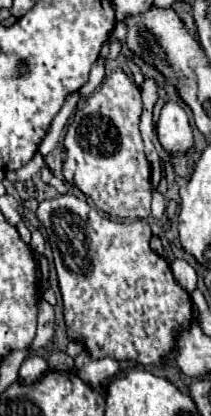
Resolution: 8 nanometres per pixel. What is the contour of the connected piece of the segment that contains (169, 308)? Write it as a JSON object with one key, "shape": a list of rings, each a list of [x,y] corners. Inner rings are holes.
{"shape":[[[75,195],[41,201],[37,217],[45,225],[53,249],[69,339],[81,343],[93,359],[111,357],[115,361],[135,361],[143,367],[167,359],[173,351],[177,331],[193,321],[193,309],[189,293],[179,287],[167,261],[149,249],[149,225],[145,221],[109,221],[107,217],[101,217],[95,207]]]}

